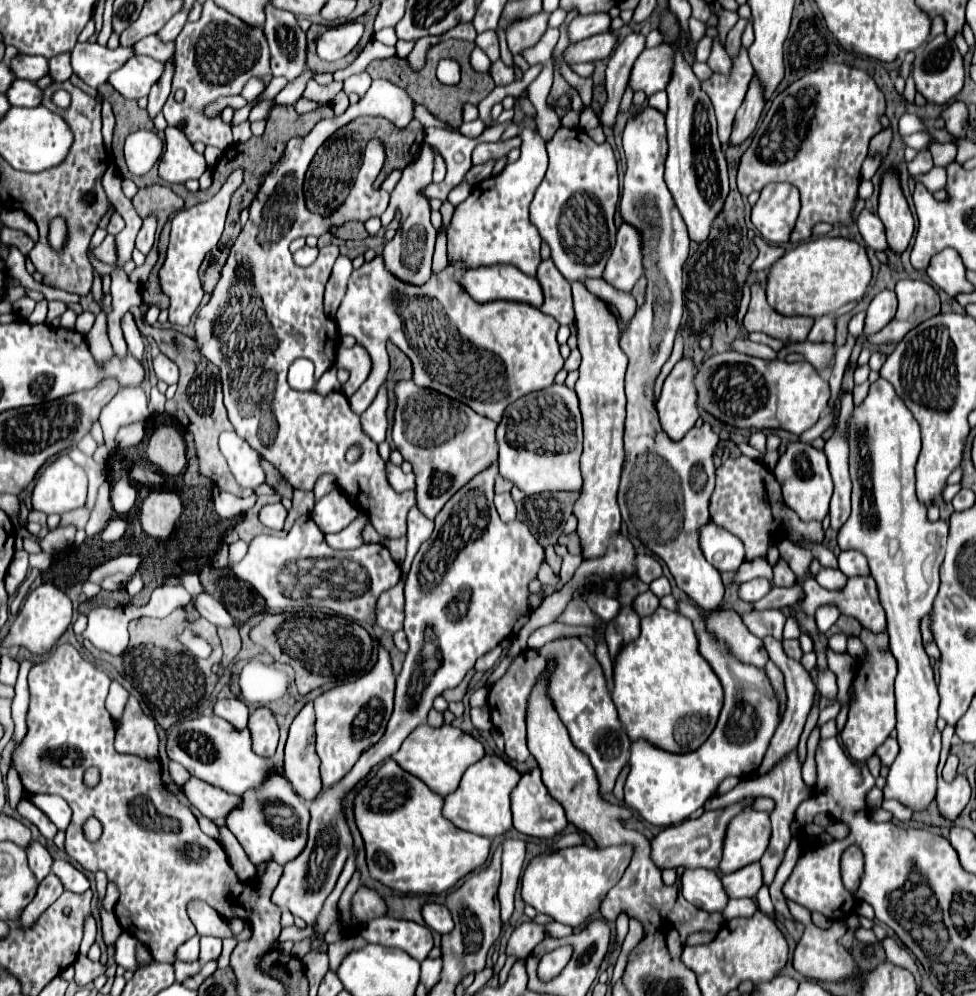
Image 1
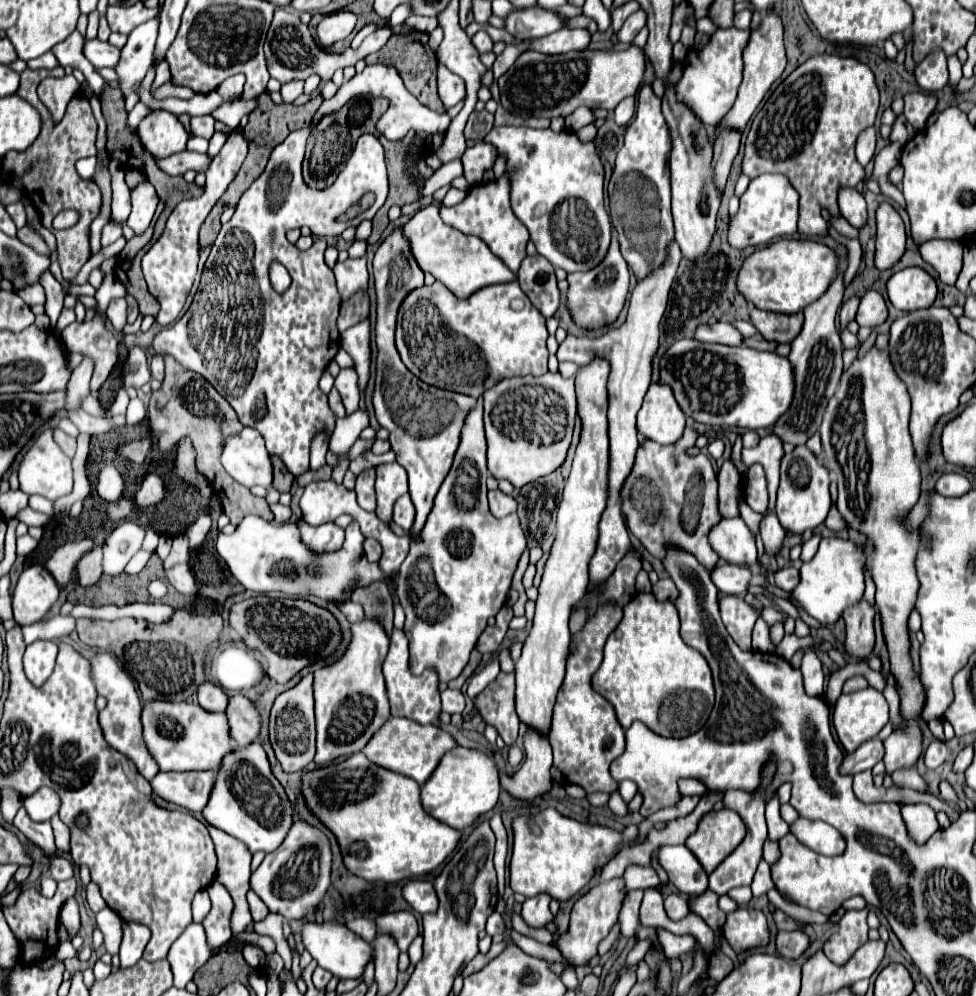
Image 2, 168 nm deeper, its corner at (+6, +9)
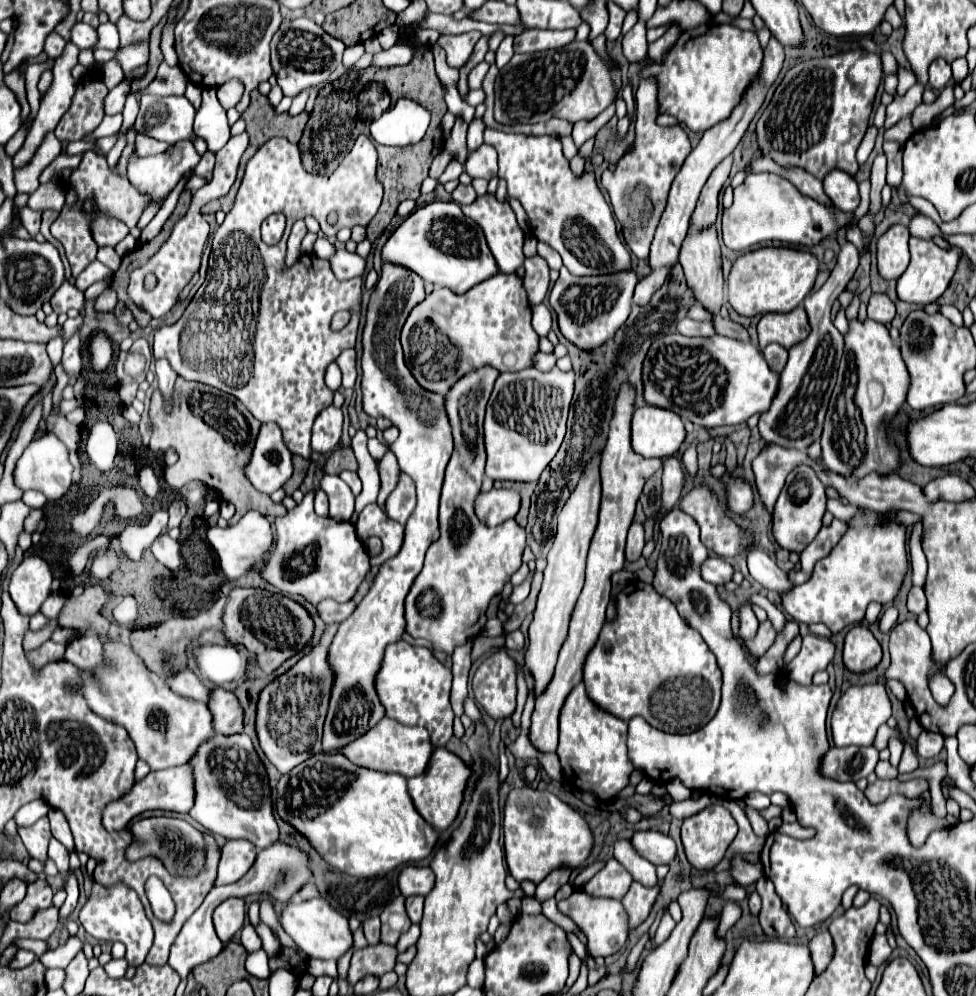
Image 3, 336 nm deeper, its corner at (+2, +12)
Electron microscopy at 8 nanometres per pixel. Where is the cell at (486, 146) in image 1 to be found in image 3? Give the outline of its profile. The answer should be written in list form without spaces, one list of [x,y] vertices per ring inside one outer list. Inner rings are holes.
[[[483,144],[477,150],[469,152],[465,168],[467,168],[467,174],[471,178],[491,180],[493,176],[497,176],[497,152],[495,152],[495,148],[491,148],[489,144]]]

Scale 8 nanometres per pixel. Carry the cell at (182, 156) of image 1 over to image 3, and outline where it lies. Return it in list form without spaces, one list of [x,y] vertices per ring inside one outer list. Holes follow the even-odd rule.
[[[141,96],[141,110],[135,120],[139,134],[175,144],[179,140],[191,140],[202,156],[207,151],[206,142],[193,131],[195,108],[185,96]]]

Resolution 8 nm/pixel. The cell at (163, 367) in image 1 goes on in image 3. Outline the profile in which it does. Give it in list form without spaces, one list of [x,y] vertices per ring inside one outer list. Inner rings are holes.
[[[155,360],[155,378],[157,378],[157,386],[161,394],[169,400],[173,394],[173,384],[175,384],[177,374],[167,360]]]

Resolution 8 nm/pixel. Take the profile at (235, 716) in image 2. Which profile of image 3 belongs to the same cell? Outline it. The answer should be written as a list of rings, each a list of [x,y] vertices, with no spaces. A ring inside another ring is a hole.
[[[215,688],[211,692],[209,710],[213,714],[213,728],[217,734],[233,736],[243,732],[243,706],[233,692]]]

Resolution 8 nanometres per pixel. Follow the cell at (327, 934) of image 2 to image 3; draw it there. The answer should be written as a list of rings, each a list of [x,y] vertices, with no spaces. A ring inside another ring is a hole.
[[[313,898],[307,902],[289,902],[283,908],[283,916],[279,918],[285,932],[297,942],[297,946],[309,956],[309,958],[321,958],[321,960],[339,960],[345,952],[353,948],[353,932],[349,928],[349,922],[343,914],[333,910],[327,900]]]

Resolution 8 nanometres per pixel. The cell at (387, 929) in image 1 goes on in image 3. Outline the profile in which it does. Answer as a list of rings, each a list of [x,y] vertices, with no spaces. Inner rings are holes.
[[[409,896],[405,900],[405,908],[407,908],[407,914],[411,918],[413,924],[419,924],[421,922],[421,914],[423,914],[423,896]]]

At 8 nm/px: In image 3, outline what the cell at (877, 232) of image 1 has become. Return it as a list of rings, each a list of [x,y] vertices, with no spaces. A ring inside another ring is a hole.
[[[831,172],[831,176],[823,180],[823,188],[827,188],[827,196],[831,196],[833,204],[843,212],[855,212],[861,202],[857,182],[845,172]]]

